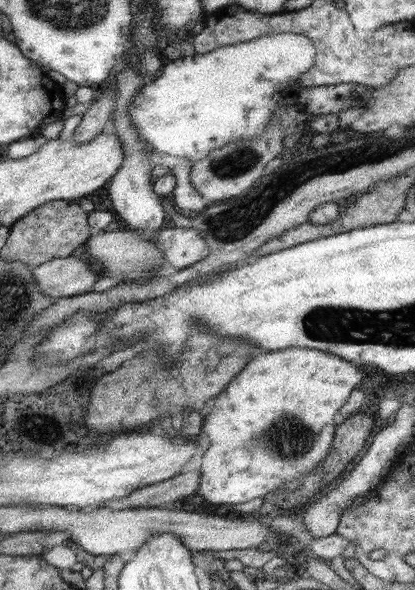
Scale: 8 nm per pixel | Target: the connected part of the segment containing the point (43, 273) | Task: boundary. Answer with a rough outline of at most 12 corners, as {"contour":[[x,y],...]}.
{"contour":[[77,256],[33,268],[41,292],[54,301],[89,292],[96,266]]}

